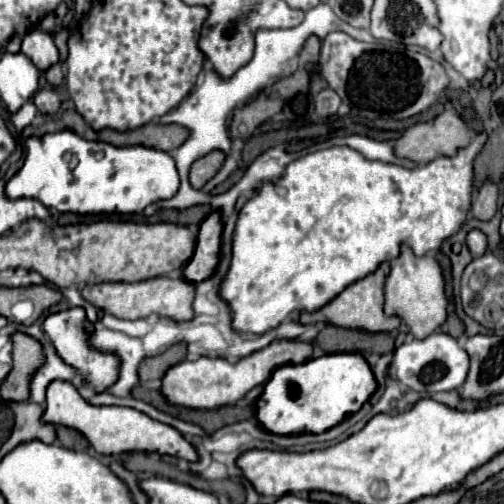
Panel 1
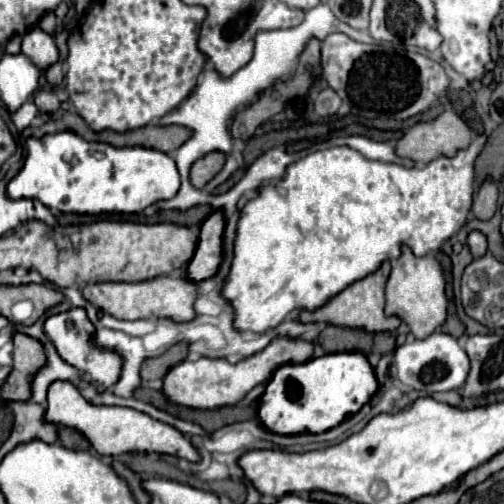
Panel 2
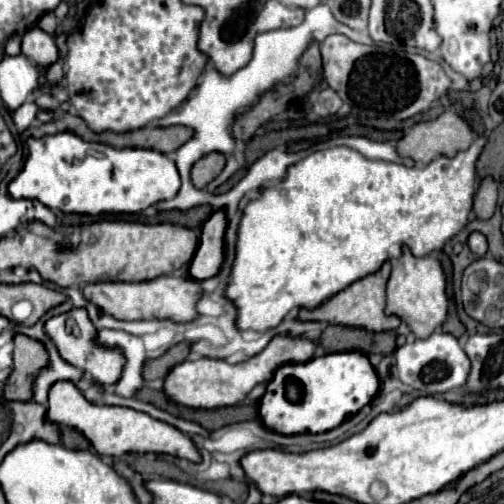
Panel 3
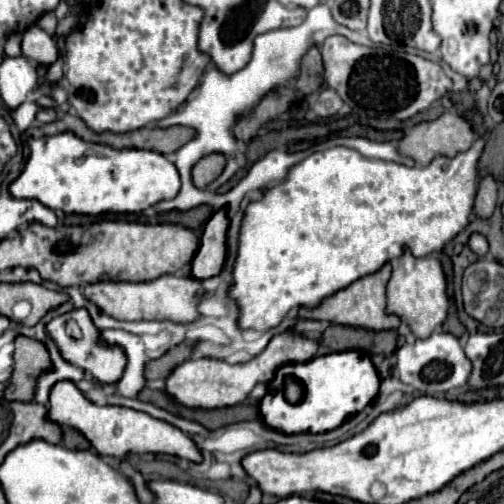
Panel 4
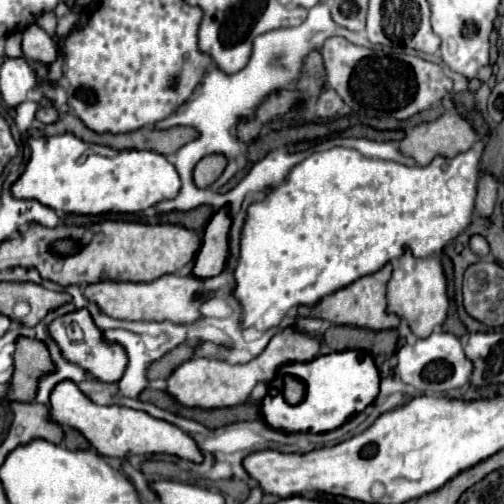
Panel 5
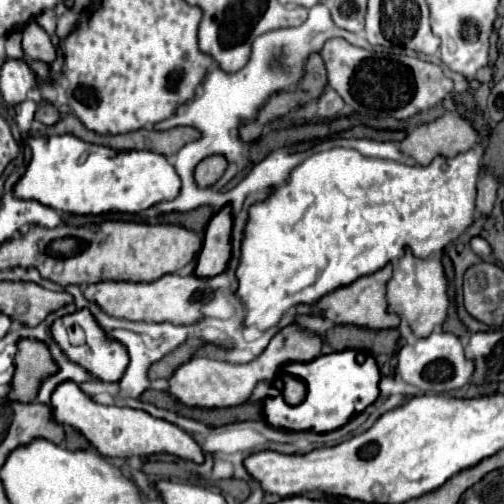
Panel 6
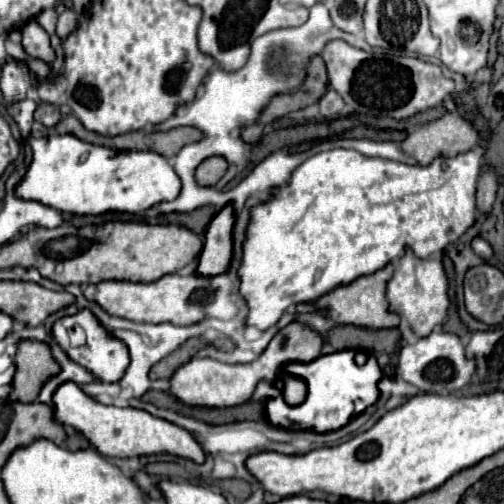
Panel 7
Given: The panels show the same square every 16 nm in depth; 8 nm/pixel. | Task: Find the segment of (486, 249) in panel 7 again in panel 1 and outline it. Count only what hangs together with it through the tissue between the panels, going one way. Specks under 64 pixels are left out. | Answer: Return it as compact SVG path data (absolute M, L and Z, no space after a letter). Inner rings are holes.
M472 230L466 238L466 244L468 244L472 256L476 256L476 258L486 252L486 236L480 230Z

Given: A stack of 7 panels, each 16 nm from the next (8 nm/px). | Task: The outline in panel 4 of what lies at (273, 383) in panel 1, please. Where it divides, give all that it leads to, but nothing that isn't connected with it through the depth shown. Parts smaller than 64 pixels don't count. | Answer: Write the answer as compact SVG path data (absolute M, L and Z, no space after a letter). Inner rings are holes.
M358 350L332 352L326 356L316 356L304 364L286 364L284 368L280 368L276 378L270 382L270 390L276 390L276 394L268 392L262 398L260 412L270 428L284 434L328 432L364 410L378 396L378 386L378 370L368 354L362 354ZM284 376L294 376L300 384L304 384L304 398L298 404L286 402Z

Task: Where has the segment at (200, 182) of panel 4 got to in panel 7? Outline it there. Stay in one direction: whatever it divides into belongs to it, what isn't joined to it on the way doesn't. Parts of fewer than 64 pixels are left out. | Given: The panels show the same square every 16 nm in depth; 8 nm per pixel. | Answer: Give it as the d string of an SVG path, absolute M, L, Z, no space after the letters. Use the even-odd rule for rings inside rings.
M212 156L198 166L196 180L202 186L214 186L224 174L226 174L226 160L220 156Z

